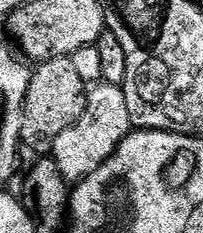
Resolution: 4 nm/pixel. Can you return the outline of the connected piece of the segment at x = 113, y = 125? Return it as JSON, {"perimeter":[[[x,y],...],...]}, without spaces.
{"perimeter":[[[95,84],[88,89],[85,112],[81,120],[70,126],[53,143],[53,157],[57,168],[67,178],[68,183],[78,184],[84,178],[89,177],[113,152],[126,140],[127,135],[132,133],[133,127],[129,120],[129,104],[125,104],[125,92],[122,86],[108,86]]]}

